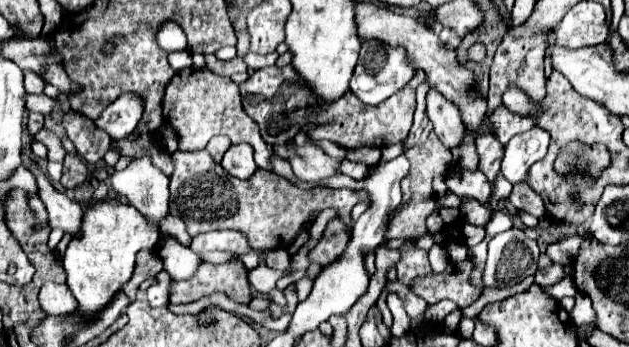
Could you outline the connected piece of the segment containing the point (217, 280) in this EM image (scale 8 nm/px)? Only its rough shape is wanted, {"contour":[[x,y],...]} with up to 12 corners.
{"contour":[[202,262],[172,282],[170,302],[194,302],[224,292],[248,304],[248,268]]}

